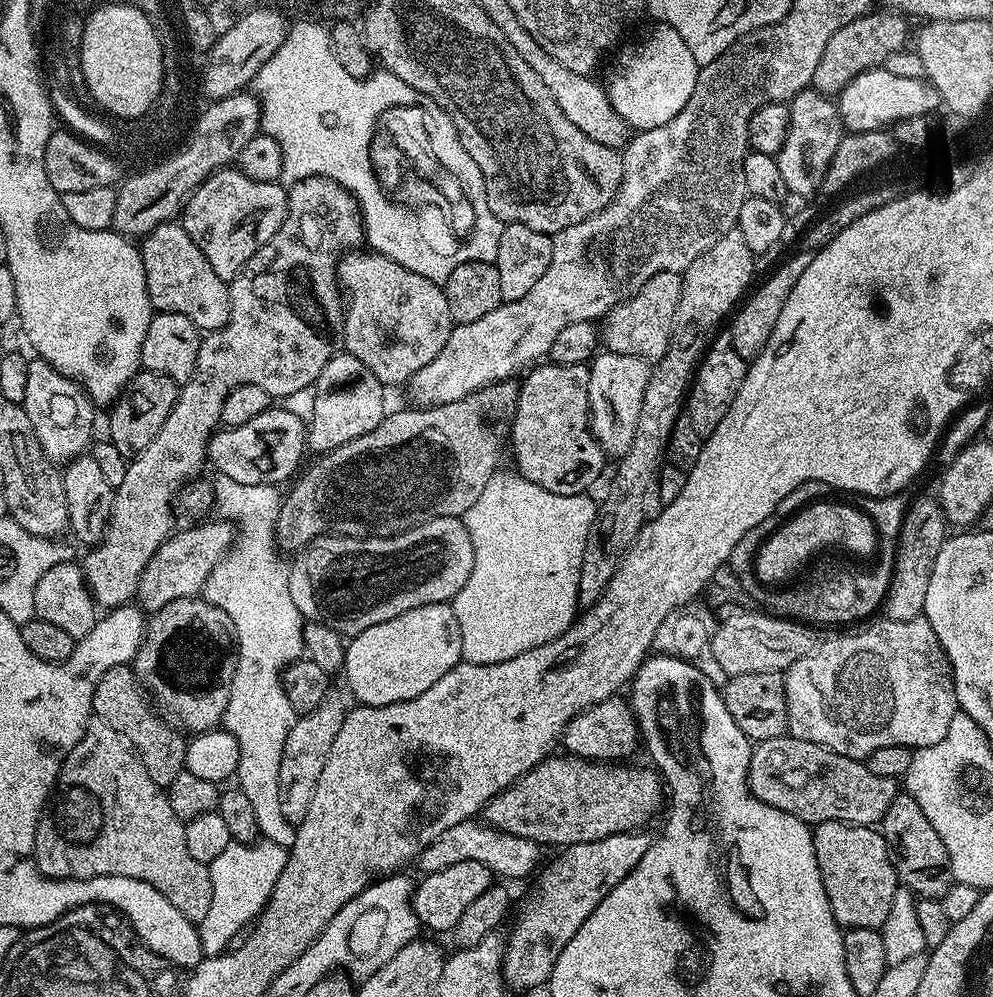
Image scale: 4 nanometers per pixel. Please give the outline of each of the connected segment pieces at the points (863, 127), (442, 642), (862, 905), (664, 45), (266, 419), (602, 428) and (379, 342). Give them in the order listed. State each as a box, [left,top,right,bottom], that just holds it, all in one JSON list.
[[838,66,941,132],[342,603,463,707],[812,822,898,929],[606,23,701,130],[207,406,306,486],[588,350,649,458],[336,250,454,385]]

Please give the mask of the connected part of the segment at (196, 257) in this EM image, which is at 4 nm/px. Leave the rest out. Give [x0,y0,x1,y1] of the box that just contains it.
[139,222,232,333]

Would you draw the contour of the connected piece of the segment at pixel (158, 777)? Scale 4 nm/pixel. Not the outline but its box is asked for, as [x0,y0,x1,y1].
[92,665,189,789]

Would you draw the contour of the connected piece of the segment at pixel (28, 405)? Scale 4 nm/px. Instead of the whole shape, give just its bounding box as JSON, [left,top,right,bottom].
[23,359,97,466]

